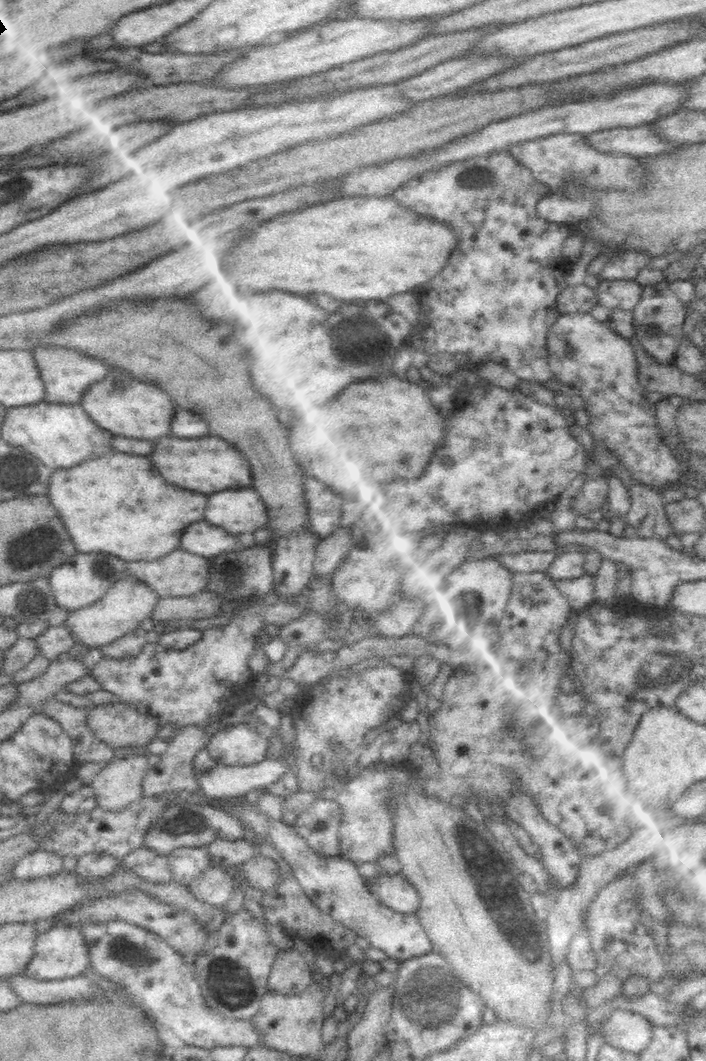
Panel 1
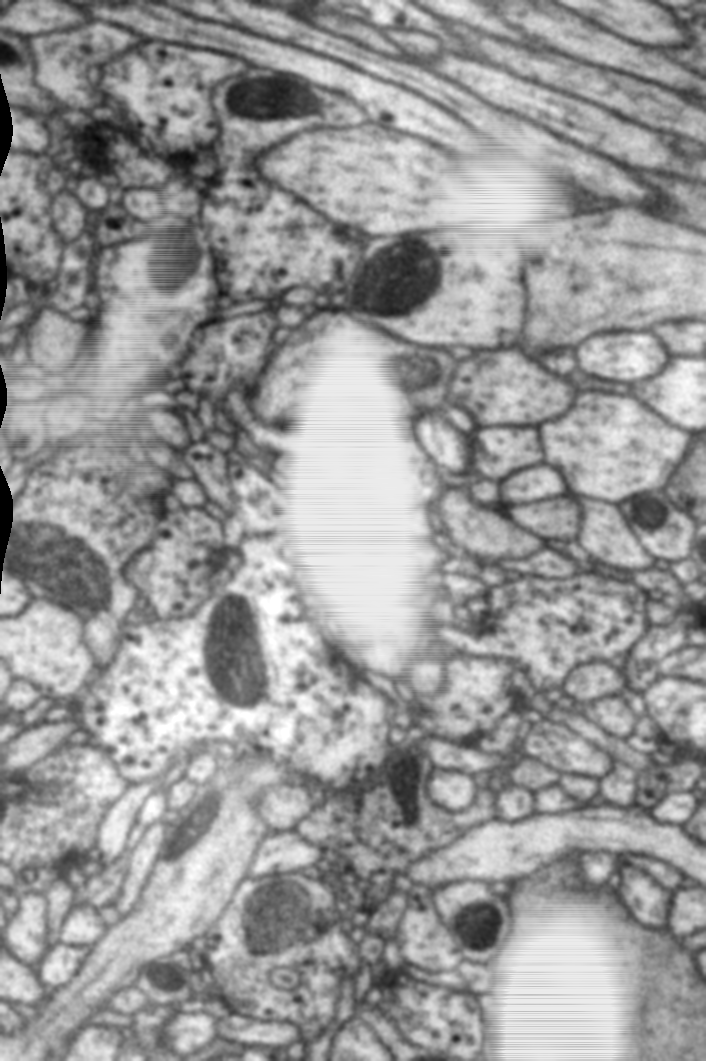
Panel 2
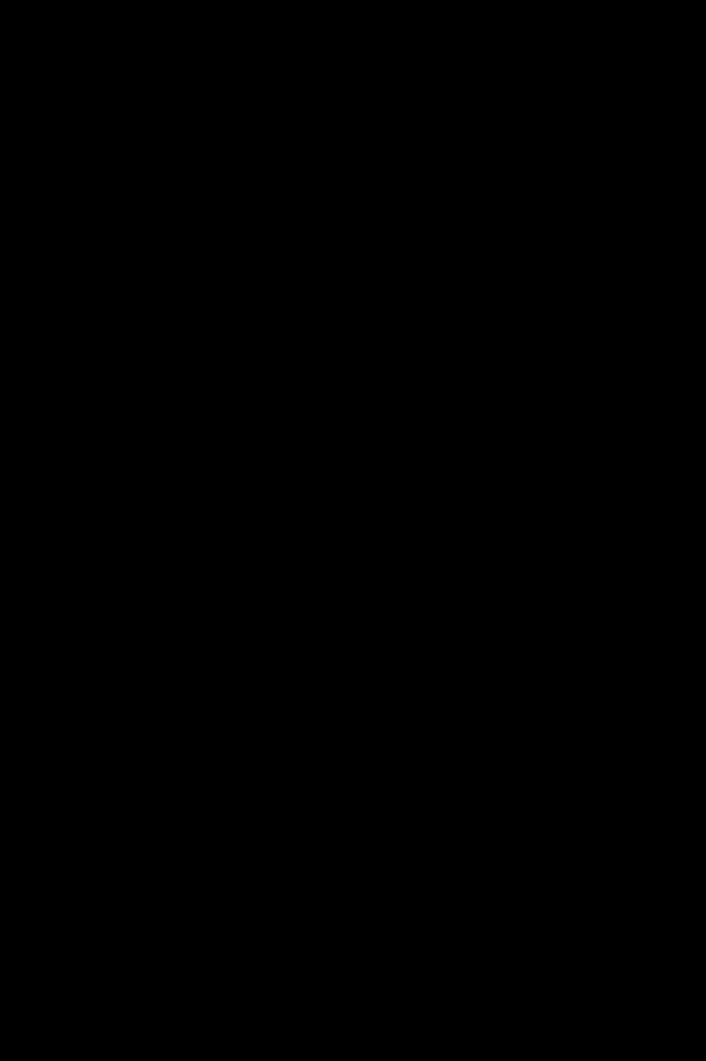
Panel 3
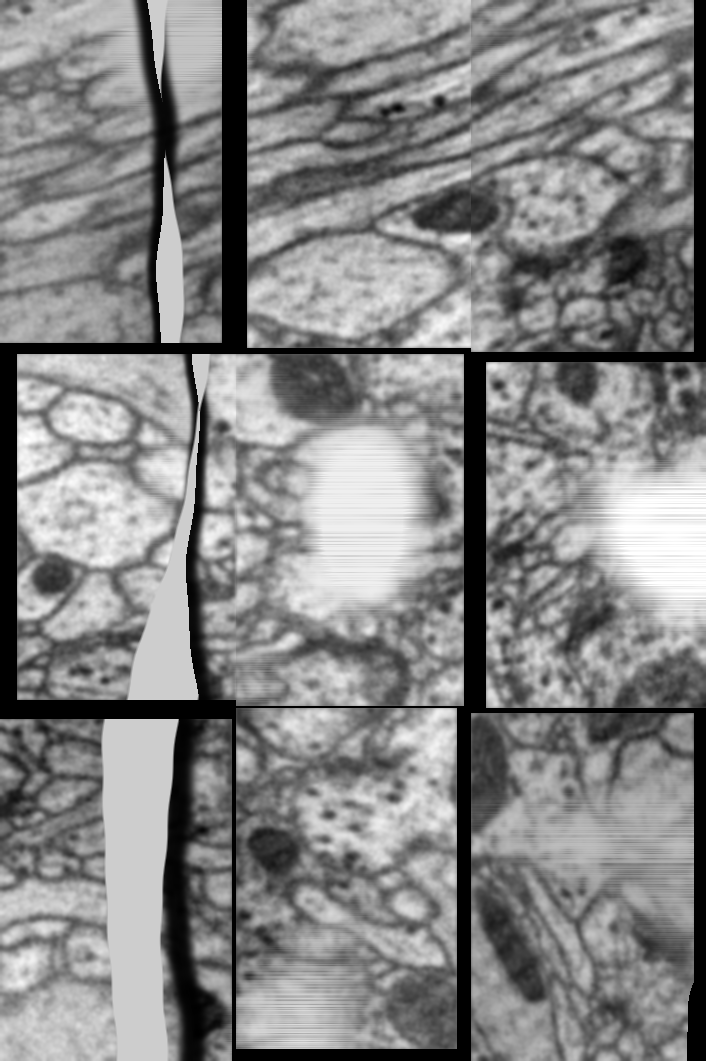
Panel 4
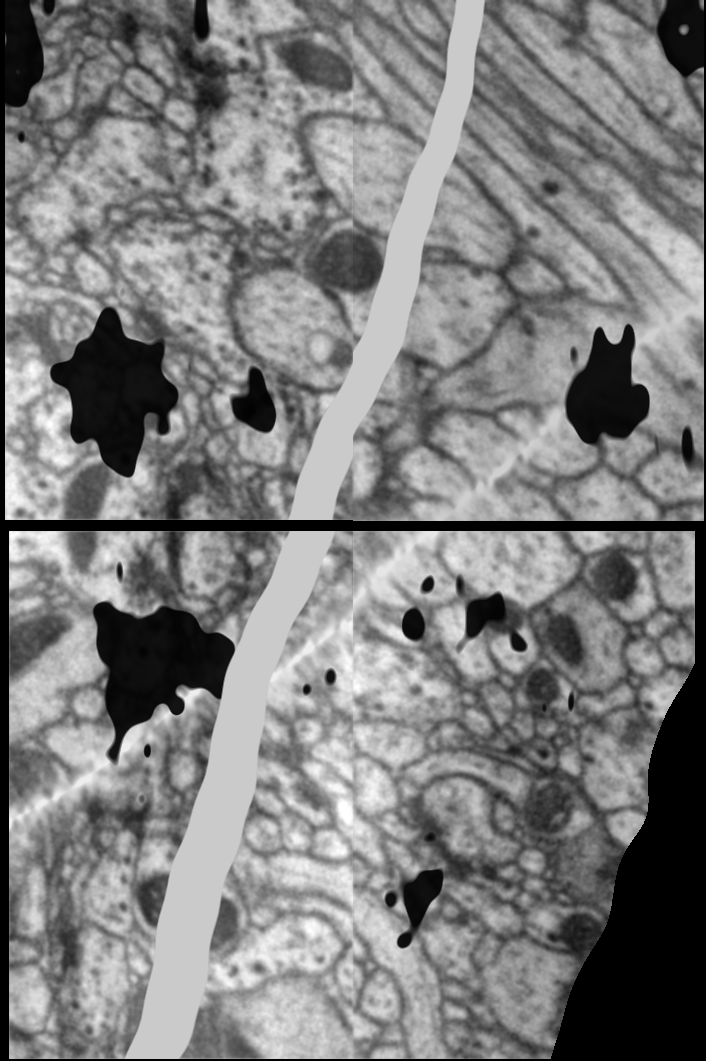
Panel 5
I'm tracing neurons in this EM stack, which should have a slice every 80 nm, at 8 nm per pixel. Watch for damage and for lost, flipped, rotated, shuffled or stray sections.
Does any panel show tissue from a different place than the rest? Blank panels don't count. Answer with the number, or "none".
none

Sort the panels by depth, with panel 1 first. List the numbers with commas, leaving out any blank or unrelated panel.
1, 5, 4, 2

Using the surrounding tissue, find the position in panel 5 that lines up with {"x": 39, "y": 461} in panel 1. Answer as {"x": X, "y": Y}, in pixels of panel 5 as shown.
{"x": 605, "y": 555}

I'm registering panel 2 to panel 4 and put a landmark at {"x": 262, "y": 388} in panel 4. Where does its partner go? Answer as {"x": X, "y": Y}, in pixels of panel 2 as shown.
{"x": 451, "y": 286}

